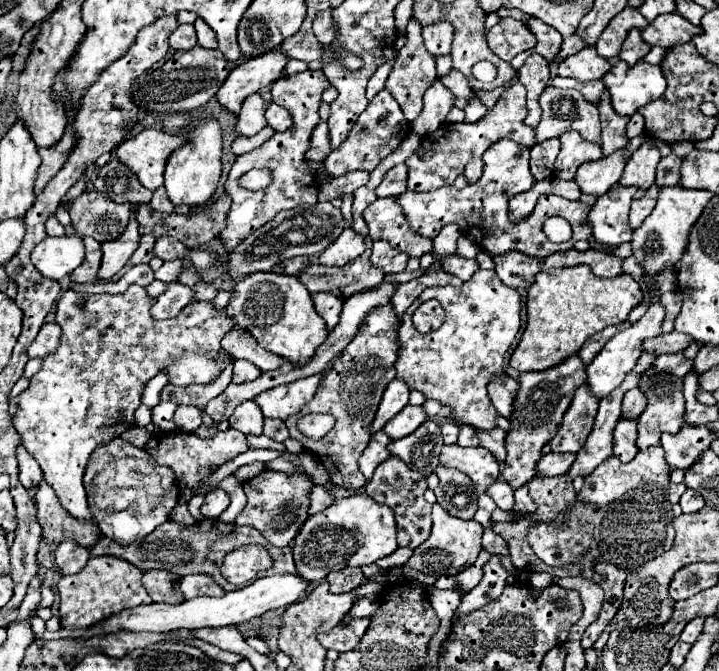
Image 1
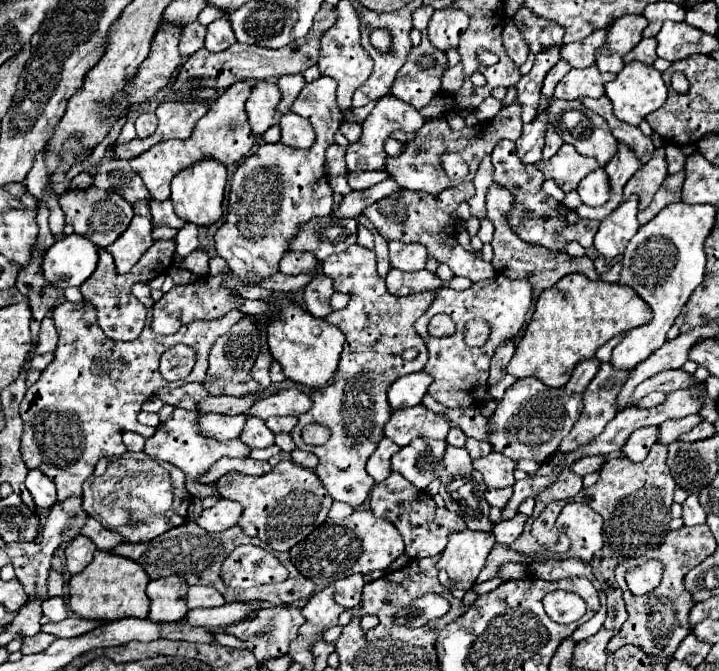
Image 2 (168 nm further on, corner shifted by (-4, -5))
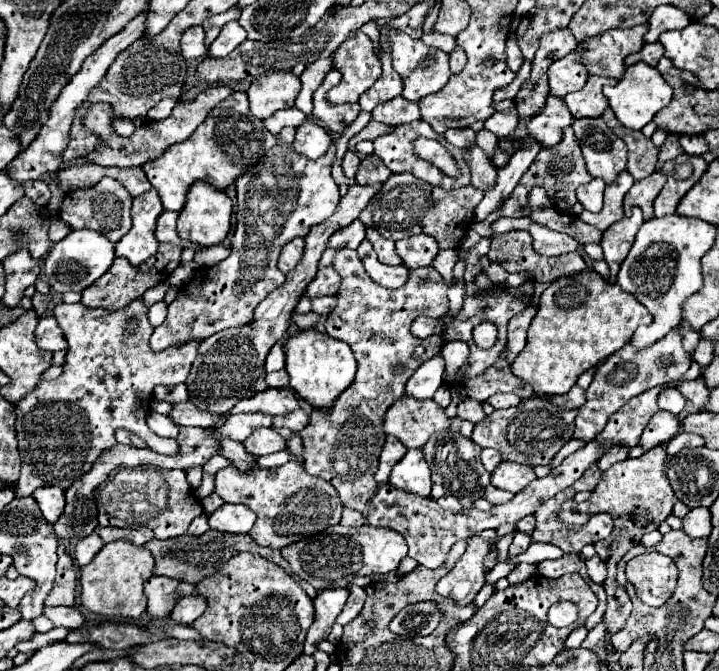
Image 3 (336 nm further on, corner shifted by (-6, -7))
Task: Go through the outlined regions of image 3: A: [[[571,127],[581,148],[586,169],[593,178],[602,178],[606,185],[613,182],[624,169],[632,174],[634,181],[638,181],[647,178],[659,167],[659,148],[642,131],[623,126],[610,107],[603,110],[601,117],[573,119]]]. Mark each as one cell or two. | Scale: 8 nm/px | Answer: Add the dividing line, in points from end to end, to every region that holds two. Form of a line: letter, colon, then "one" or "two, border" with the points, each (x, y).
A: two, border (601, 117), (625, 145), (625, 168)

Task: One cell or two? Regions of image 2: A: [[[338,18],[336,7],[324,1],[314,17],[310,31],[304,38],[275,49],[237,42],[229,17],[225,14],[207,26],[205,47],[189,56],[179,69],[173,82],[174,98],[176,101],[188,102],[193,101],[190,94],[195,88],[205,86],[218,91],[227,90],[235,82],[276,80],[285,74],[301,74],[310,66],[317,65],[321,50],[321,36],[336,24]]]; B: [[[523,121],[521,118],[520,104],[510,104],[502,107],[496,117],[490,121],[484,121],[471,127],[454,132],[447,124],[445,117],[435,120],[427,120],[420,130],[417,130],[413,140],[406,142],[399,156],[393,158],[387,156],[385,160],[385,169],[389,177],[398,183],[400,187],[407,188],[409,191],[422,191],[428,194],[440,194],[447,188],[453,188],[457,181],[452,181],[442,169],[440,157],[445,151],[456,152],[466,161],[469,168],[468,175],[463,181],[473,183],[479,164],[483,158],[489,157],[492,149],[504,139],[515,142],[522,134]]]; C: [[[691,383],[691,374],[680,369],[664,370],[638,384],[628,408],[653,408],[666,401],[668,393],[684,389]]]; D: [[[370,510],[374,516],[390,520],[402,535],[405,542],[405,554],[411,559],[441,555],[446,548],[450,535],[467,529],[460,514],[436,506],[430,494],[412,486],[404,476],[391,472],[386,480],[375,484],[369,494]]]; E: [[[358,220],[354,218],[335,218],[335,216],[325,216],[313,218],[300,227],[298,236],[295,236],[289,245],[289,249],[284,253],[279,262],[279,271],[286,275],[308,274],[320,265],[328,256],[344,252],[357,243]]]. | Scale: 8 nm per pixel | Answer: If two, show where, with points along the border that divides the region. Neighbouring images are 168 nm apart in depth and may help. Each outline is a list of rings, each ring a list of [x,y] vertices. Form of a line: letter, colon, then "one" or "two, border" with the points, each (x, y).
A: two, border (236, 42), (220, 51), (209, 51), (205, 46)
B: one
C: two, border (667, 393), (663, 390), (654, 390), (644, 396), (637, 406)
D: one
E: two, border (288, 250), (309, 251), (319, 262)

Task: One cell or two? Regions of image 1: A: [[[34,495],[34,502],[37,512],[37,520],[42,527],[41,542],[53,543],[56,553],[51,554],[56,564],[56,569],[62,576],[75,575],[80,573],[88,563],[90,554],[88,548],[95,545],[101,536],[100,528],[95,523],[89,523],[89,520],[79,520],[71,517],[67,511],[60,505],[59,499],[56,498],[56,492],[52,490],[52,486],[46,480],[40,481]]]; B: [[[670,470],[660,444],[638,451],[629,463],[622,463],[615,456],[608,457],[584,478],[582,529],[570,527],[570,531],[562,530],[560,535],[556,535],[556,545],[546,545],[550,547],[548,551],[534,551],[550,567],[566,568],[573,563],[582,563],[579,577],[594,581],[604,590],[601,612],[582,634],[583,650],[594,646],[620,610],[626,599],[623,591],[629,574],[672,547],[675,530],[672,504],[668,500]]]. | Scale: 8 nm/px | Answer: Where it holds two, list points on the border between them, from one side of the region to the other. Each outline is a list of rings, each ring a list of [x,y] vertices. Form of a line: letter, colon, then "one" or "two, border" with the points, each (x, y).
A: two, border (54, 547), (63, 540), (73, 540), (86, 547)
B: one

